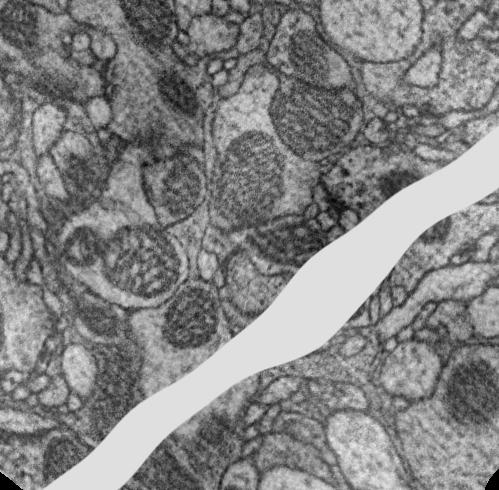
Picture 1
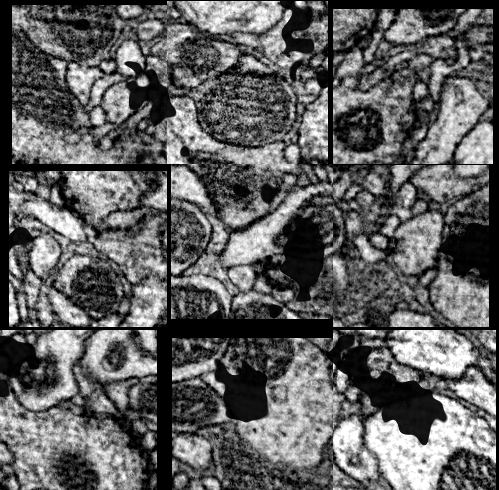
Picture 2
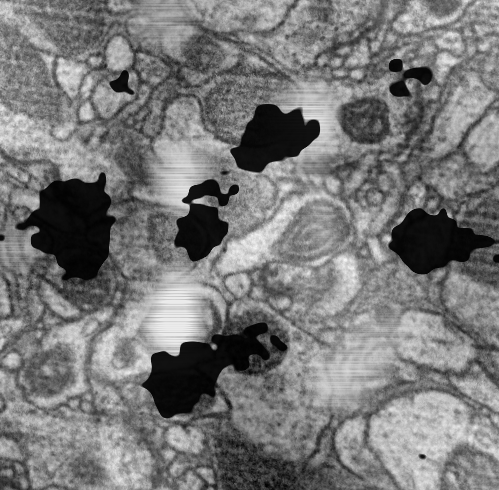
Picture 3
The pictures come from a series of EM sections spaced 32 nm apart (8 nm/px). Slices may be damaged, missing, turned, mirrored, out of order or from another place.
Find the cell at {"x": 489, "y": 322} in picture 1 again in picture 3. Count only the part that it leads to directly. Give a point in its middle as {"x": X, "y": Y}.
{"x": 497, "y": 136}

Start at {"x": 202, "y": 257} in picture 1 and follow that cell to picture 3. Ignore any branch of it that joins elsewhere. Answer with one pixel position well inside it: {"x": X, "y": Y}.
{"x": 240, "y": 283}

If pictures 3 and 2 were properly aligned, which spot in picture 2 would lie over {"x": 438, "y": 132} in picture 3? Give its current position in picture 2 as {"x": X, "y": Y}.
{"x": 432, "y": 141}

